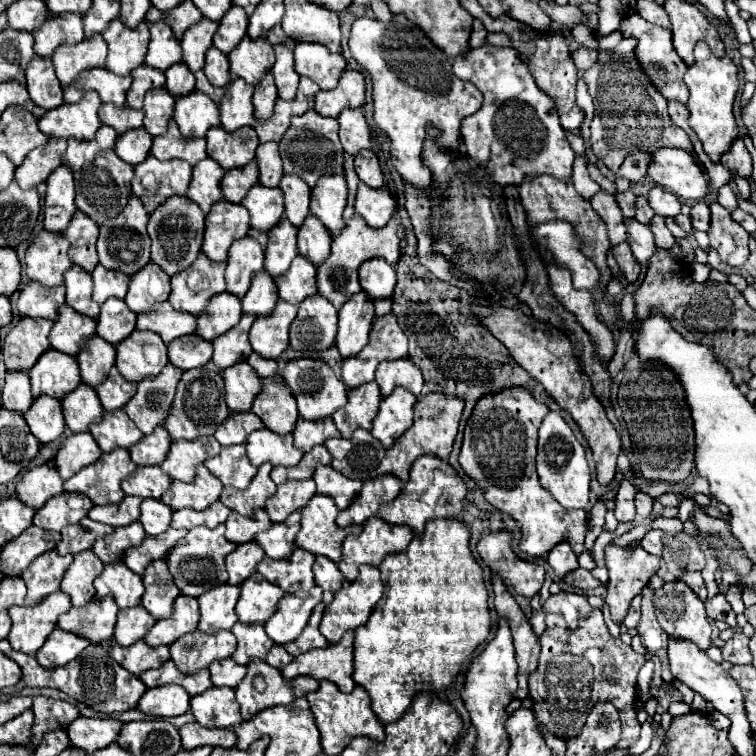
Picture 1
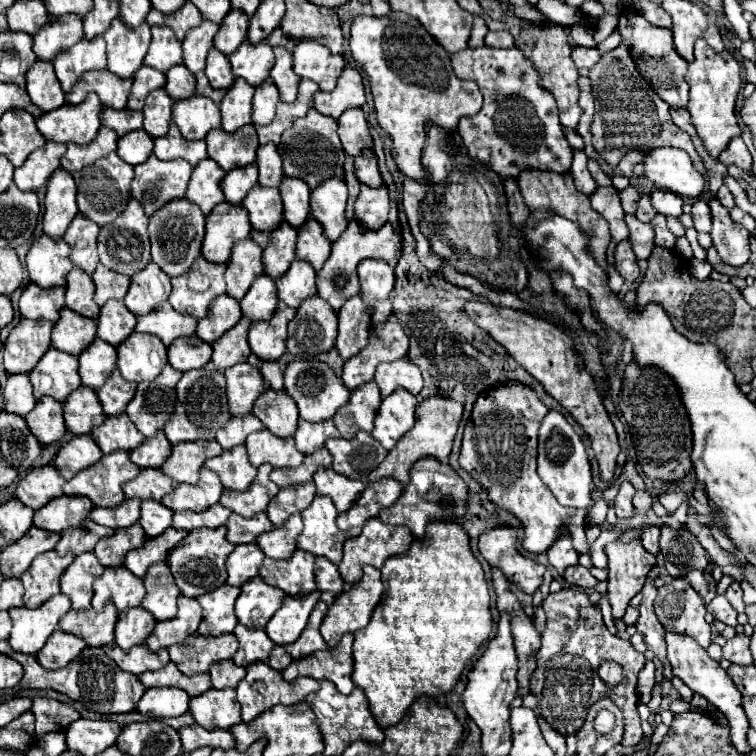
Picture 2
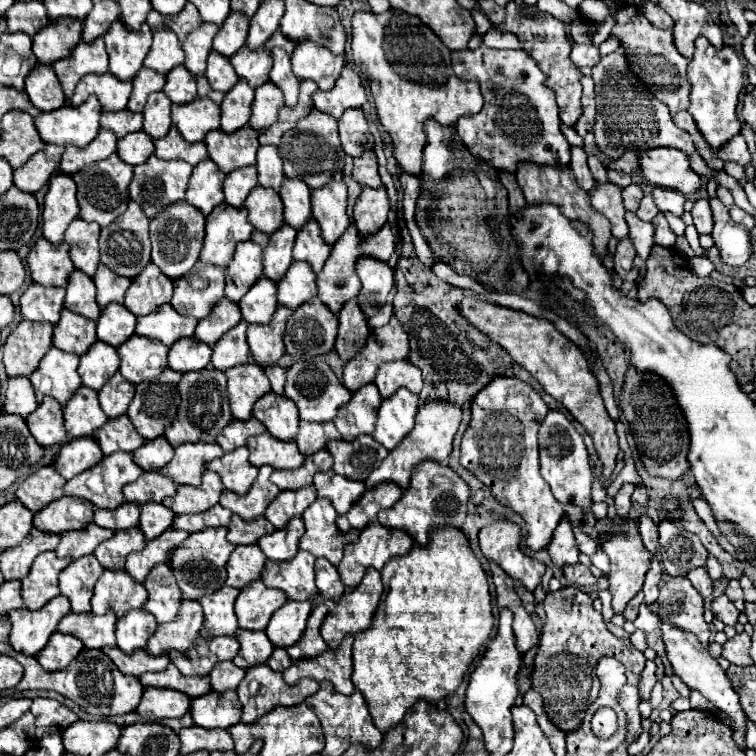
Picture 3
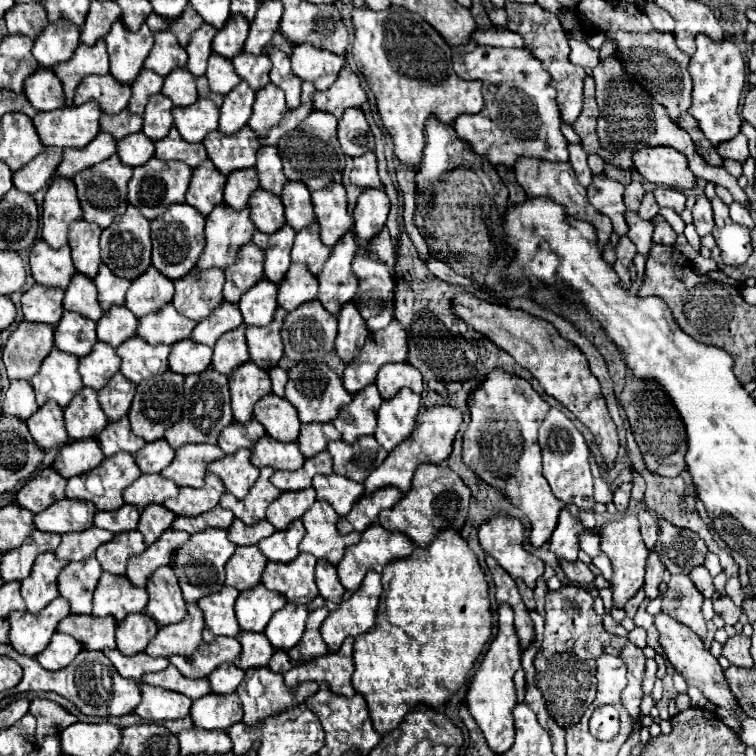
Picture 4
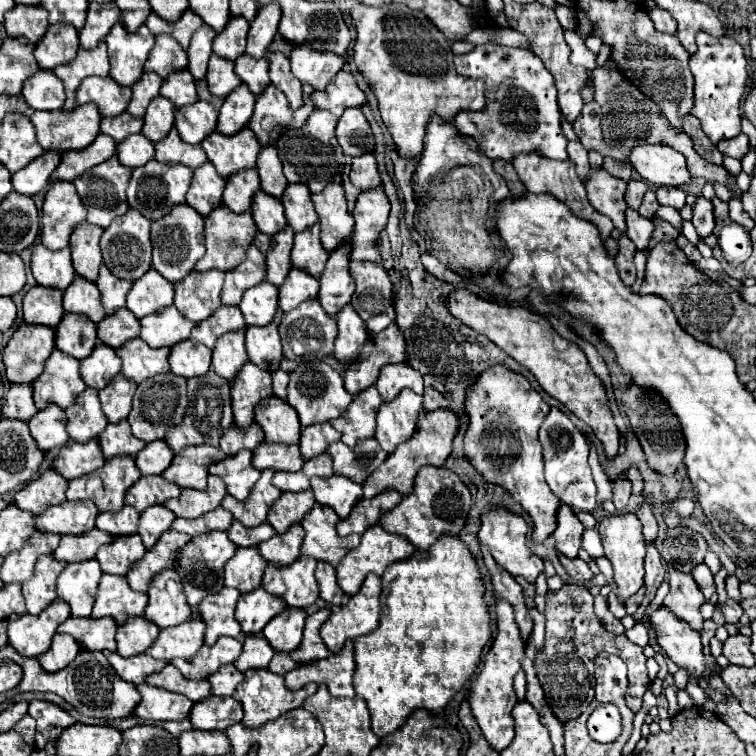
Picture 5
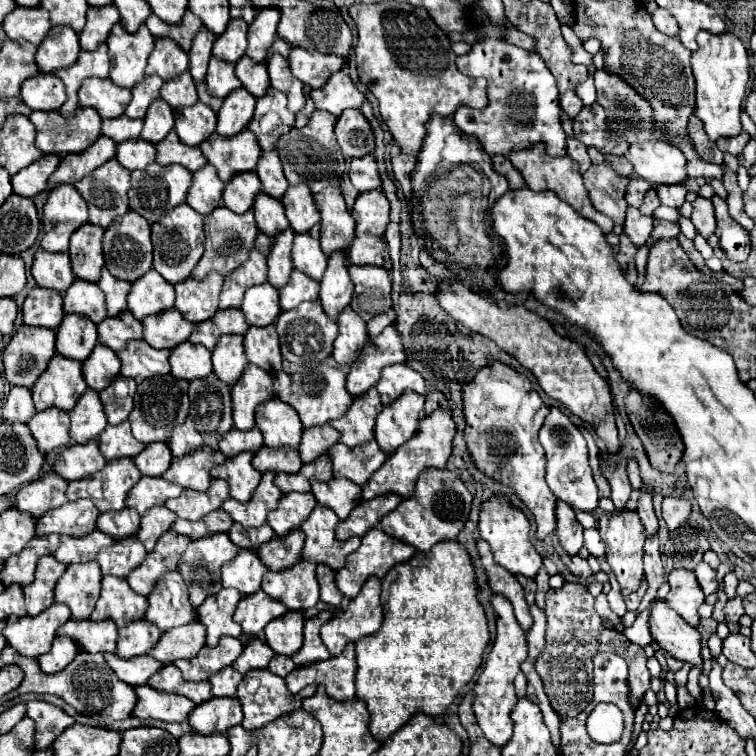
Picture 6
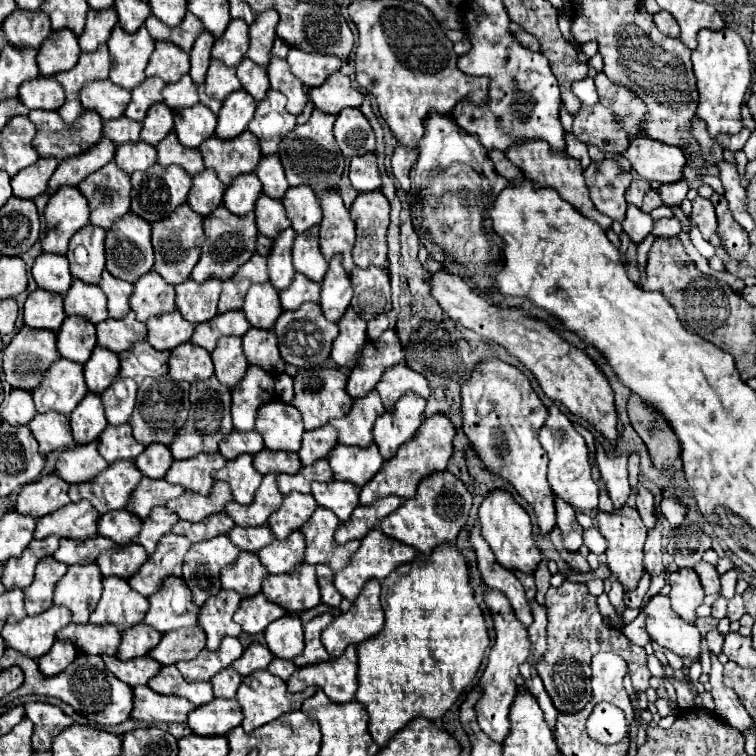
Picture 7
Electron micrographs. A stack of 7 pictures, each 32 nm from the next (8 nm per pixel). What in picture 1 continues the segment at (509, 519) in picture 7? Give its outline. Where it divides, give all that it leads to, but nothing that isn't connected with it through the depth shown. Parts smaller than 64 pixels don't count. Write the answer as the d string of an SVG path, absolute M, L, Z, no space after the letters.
M494 532L478 542L478 552L488 568L512 586L520 596L534 598L544 584L544 568L540 564L524 562L512 552L512 534Z

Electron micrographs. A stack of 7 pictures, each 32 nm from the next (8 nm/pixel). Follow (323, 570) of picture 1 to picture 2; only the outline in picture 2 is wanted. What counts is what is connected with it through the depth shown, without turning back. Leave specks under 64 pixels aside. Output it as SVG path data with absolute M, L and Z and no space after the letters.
M316 558L314 564L314 576L316 576L316 584L322 592L332 592L332 594L340 594L344 588L344 580L338 572L338 566L332 564L328 558Z

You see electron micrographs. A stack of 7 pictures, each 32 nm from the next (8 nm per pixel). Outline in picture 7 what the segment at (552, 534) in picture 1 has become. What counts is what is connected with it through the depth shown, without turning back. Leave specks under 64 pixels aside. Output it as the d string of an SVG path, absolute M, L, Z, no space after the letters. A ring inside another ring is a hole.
M490 358L482 362L472 378L462 386L464 434L482 466L504 478L532 506L538 518L540 536L550 534L556 527L554 493L546 482L548 456L538 442L538 432L548 418L548 410L532 390L530 380L514 366ZM592 527L583 531L584 544L590 552L594 554L604 554L606 552L606 544L604 544L604 538L600 536L600 532L597 528Z

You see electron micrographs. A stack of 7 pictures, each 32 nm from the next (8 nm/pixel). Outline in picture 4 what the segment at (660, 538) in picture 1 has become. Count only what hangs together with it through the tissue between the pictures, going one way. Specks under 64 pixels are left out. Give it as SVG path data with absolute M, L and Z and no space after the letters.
M640 510L638 520L640 520L640 532L642 532L646 548L654 550L656 542L658 542L658 522L656 522L656 518L648 510Z

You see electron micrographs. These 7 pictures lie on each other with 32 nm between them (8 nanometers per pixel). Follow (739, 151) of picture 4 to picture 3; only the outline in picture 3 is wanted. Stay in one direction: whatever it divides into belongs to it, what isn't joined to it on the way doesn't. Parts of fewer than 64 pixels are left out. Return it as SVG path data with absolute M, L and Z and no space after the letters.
M738 134L738 136L734 136L720 152L718 152L718 158L720 160L724 160L724 162L736 162L736 164L740 164L742 168L746 168L748 164L750 164L750 152L748 152L748 146L746 146L746 142L744 142L744 138L742 138L742 134Z

